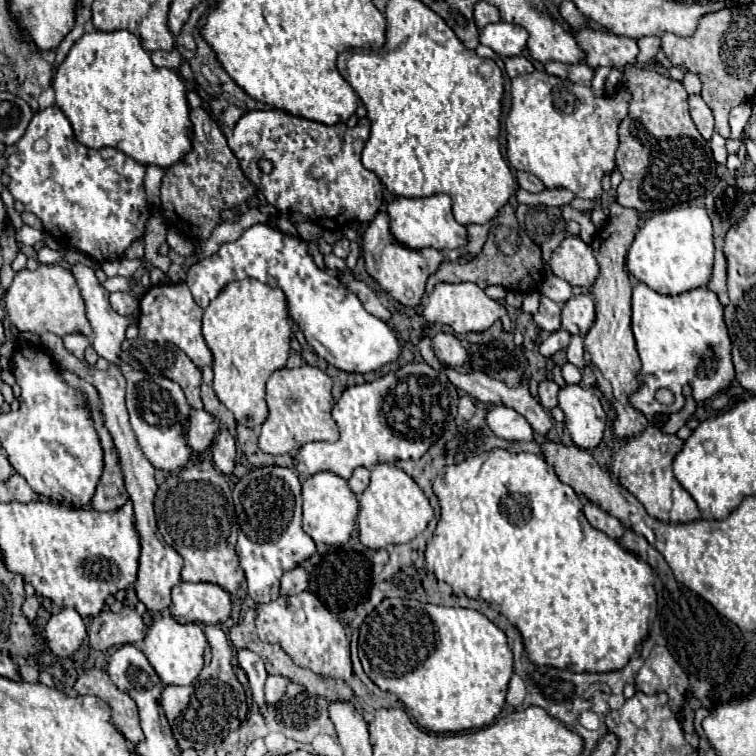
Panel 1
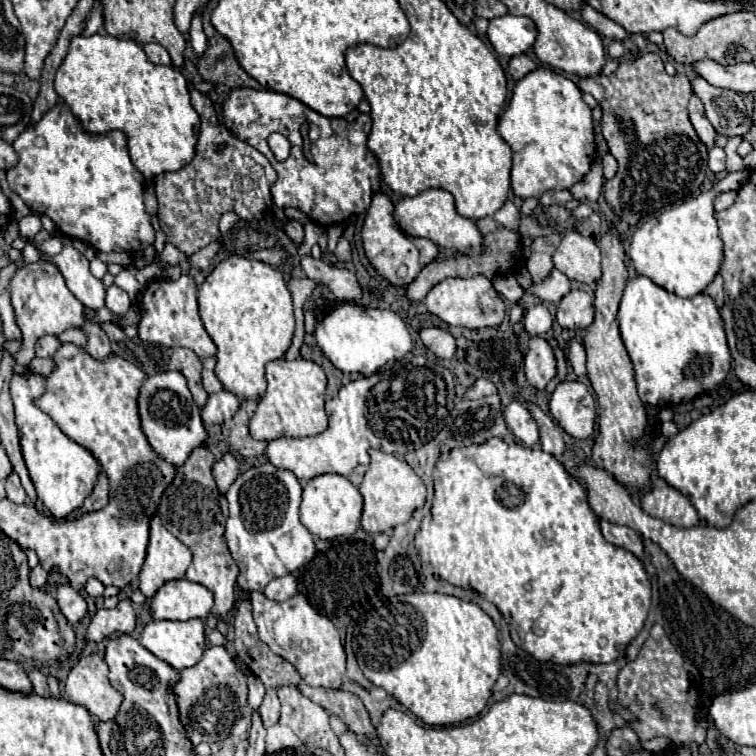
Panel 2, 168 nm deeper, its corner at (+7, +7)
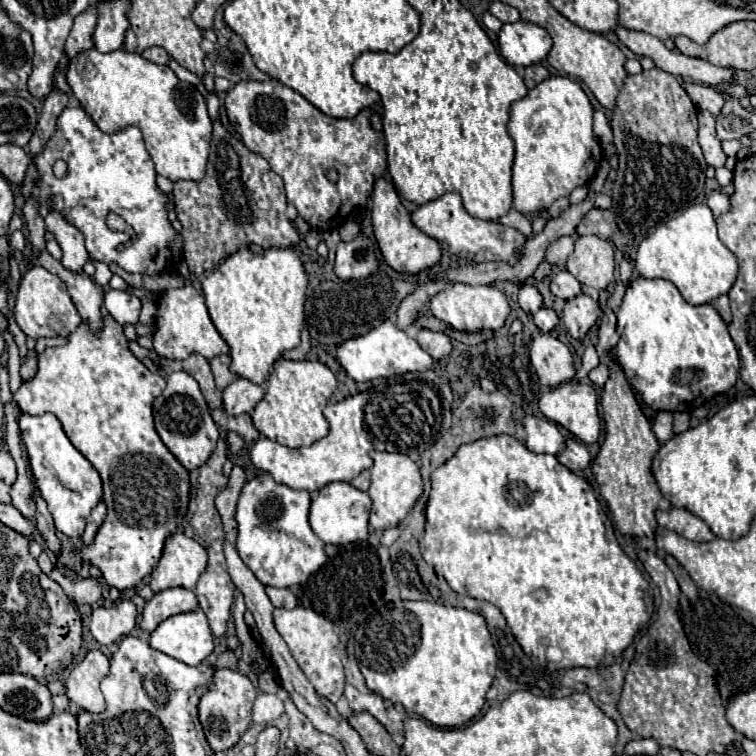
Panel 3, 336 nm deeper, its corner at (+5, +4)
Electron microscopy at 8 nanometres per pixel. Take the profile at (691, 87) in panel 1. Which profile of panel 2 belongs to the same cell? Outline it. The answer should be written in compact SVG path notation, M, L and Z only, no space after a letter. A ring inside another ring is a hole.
M695 76L691 80L691 88L705 104L707 118L719 134L741 136L749 132L751 120L745 114L745 104L737 92L715 88L701 76Z

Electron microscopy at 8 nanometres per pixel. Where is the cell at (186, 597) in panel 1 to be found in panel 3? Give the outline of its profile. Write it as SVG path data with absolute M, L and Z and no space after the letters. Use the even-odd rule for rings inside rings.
M173 587L173 589L165 589L165 591L159 591L153 595L153 599L149 599L145 603L145 609L143 609L143 615L141 615L141 623L139 627L143 631L155 631L157 625L161 621L165 621L167 617L171 615L177 615L177 613L187 613L187 611L193 611L197 609L199 603L197 603L197 597L193 591L189 589L183 589L183 587Z

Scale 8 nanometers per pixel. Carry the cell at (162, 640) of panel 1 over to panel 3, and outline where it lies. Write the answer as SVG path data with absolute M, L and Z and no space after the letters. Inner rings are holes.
M201 609L173 615L151 633L151 647L185 665L199 665L213 653L213 633Z

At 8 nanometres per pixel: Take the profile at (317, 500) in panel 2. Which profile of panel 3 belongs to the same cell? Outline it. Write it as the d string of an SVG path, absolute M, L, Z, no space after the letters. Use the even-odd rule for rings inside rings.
M329 483L311 501L309 523L319 539L333 545L347 545L365 541L369 537L369 509L371 499L365 491L357 491L351 483Z

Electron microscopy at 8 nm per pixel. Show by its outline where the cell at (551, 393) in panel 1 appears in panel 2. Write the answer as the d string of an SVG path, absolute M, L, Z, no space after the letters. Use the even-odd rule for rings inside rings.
M543 338L529 340L529 352L525 356L525 376L537 390L545 390L547 382L555 376L553 348Z

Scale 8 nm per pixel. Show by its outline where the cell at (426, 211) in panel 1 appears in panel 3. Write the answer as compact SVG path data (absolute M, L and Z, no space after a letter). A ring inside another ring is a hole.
M445 193L443 197L417 207L417 211L411 213L411 219L421 231L425 231L429 237L437 239L445 251L451 251L451 253L459 255L461 259L467 259L473 263L505 261L509 265L515 265L519 261L519 249L527 241L527 237L513 227L501 225L497 221L483 221L483 219L471 217L465 211L459 193Z

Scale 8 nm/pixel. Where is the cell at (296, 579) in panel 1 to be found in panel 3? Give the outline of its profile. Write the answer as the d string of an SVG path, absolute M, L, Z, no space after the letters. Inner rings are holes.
M267 587L267 595L273 603L273 607L285 607L293 609L297 605L297 597L289 589L279 589L279 587Z

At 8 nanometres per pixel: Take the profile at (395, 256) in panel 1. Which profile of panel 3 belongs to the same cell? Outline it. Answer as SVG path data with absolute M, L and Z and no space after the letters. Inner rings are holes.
M385 177L377 179L373 195L371 195L371 201L373 201L373 205L371 205L373 231L375 231L379 249L383 253L383 259L387 261L389 267L393 267L399 273L415 275L415 273L421 273L423 269L429 269L429 267L439 263L439 259L441 259L439 243L413 225L411 215L403 207L403 203L401 203L401 199L397 195L397 189L393 187L391 181L387 181Z

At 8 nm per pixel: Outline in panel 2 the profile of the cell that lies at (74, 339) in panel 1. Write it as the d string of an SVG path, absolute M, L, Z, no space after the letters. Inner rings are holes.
M43 336L35 344L35 352L37 352L39 358L51 358L59 348L61 348L61 342L59 342L57 336Z

